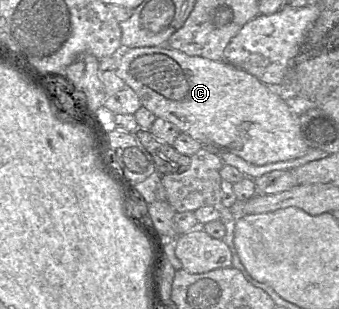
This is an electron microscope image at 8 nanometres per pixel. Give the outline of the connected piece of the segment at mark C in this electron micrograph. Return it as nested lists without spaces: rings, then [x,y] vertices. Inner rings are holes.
[[[139,47],[123,49],[118,56],[117,75],[130,87],[138,96],[142,106],[152,112],[156,117],[173,123],[180,131],[199,141],[203,146],[211,146],[221,152],[228,152],[237,155],[248,163],[261,166],[270,163],[292,160],[303,156],[309,149],[304,142],[299,116],[289,107],[289,105],[277,95],[270,87],[259,81],[255,76],[245,70],[235,67],[224,61],[214,61],[200,56],[189,56],[184,52],[166,47]]]

